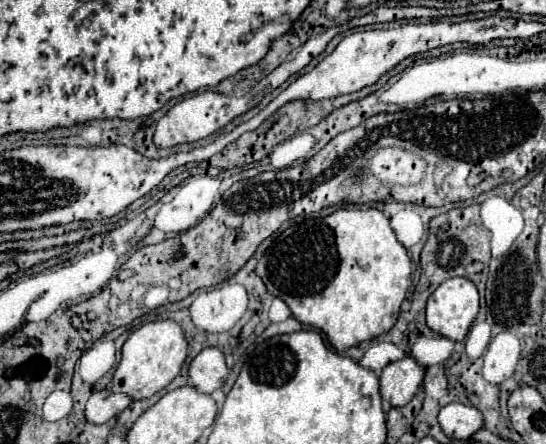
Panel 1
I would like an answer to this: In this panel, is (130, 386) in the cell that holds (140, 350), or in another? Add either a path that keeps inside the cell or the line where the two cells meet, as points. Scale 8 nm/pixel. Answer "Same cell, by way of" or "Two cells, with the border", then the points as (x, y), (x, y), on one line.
Same cell, by way of (128, 372)

